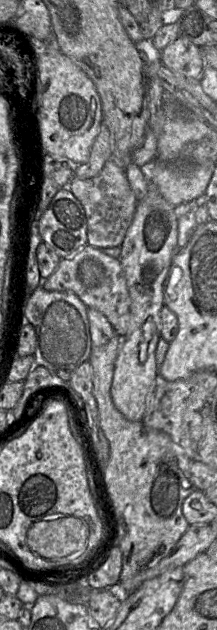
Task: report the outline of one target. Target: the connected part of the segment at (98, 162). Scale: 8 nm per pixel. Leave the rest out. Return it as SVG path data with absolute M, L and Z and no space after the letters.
M102 123L99 135L92 146L88 162L77 167L74 177L80 179L96 177L103 170L106 162L111 159L112 154L112 134L107 125Z

